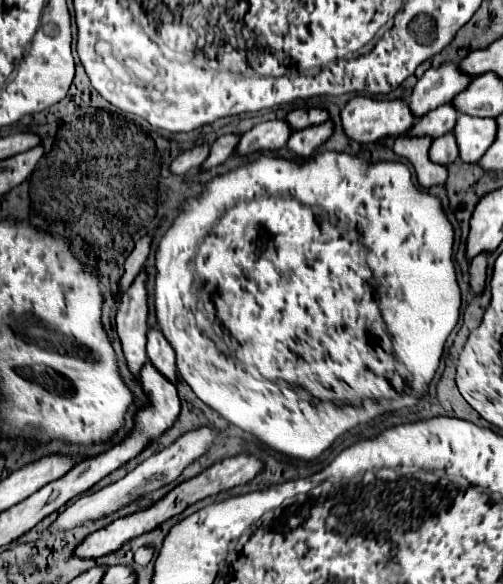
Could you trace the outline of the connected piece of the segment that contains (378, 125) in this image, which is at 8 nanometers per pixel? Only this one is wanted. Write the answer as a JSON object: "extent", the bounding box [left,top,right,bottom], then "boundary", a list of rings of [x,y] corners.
{"extent":[340,96,418,144],"boundary":[[[354,96],[352,100],[348,100],[348,104],[344,106],[340,116],[342,116],[342,126],[344,126],[346,136],[360,142],[360,144],[378,142],[378,140],[384,140],[384,138],[398,138],[404,132],[408,132],[418,120],[412,114],[408,102],[402,100],[402,98],[376,100],[376,98],[368,98],[368,96]]]}

